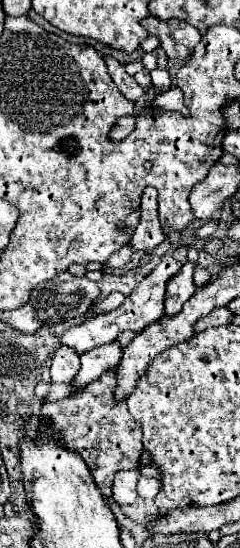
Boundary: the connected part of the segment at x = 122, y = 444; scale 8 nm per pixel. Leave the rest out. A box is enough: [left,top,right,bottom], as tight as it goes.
[41,369,143,499]

